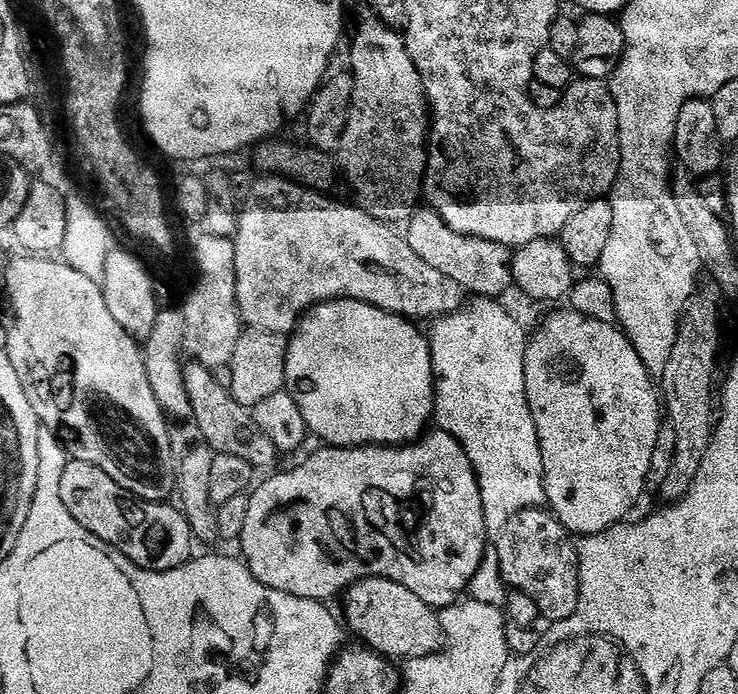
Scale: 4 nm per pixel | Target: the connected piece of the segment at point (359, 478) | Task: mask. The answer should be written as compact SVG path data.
M432 430L421 436L419 440L403 446L365 446L362 448L333 448L331 446L324 446L321 447L321 449L322 450L318 450L310 455L305 464L300 464L292 470L280 474L278 474L279 472L273 473L272 475L274 476L264 481L254 492L253 490L251 491L246 521L244 522L242 532L238 539L238 546L240 546L242 550L242 553L240 553L241 557L245 560L245 563L249 570L251 570L251 573L254 574L255 578L262 582L263 585L270 586L271 589L282 590L283 593L294 594L295 597L328 602L328 599L334 597L336 594L337 596L341 595L349 585L359 580L365 580L367 577L384 577L387 580L398 582L399 585L405 586L408 590L414 590L414 594L416 594L418 598L421 598L422 601L426 602L427 605L430 605L434 609L444 610L447 609L449 605L457 603L457 601L461 599L460 591L462 594L465 589L467 589L469 580L475 574L476 568L479 567L481 560L483 560L486 555L486 549L484 549L484 535L486 535L486 529L484 527L484 512L480 508L480 491L476 486L476 476L473 474L470 462L464 457L464 451L460 449L460 443L450 434L439 430Z

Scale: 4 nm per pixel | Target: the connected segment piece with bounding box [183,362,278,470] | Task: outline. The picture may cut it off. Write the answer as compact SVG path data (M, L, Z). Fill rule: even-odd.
M188 362L183 365L185 390L189 396L190 416L196 419L194 427L213 453L234 455L246 462L250 469L275 469L278 453L270 438L257 430L252 417L238 402L234 402L231 392L223 383L215 380L213 369L204 367L199 362Z

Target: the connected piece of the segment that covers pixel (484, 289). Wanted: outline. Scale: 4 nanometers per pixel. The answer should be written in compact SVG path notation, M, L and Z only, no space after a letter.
M434 210L416 212L408 220L406 243L422 262L427 262L450 282L476 298L497 298L512 284L513 253L504 244L482 240L477 236L462 236L447 228Z

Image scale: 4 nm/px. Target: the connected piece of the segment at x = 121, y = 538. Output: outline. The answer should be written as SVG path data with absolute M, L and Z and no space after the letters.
M69 459L67 466L62 470L60 497L66 510L70 510L74 522L78 522L78 526L94 534L94 538L106 542L111 548L117 548L127 560L134 562L139 568L145 568L151 572L165 572L174 567L174 559L172 560L172 512L174 516L174 508L171 503L168 505L168 502L141 500L139 496L130 496L126 490L122 490L122 486L114 482L114 478L102 474L98 466L90 466L90 462L78 462L74 459Z

